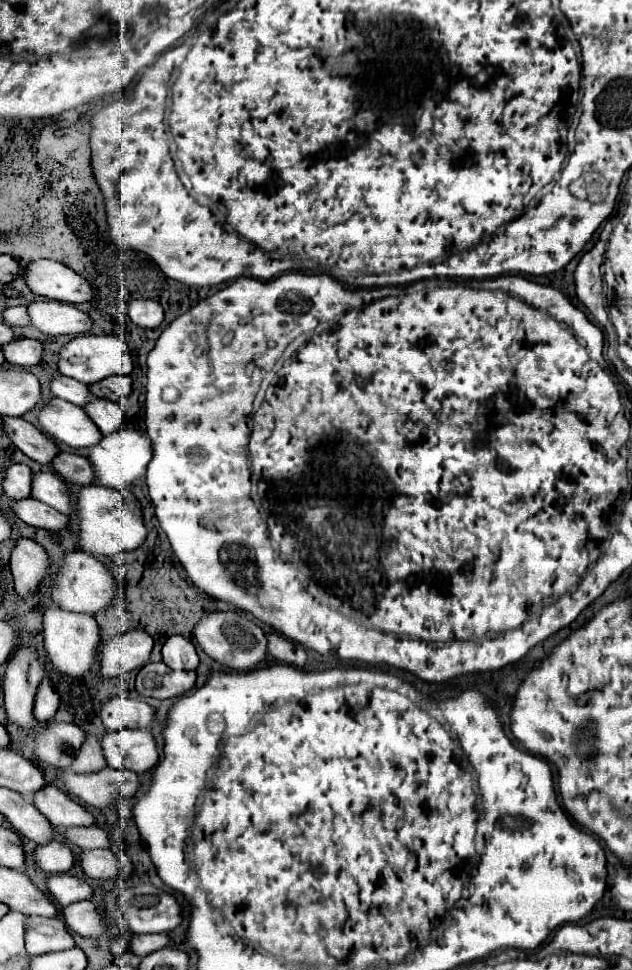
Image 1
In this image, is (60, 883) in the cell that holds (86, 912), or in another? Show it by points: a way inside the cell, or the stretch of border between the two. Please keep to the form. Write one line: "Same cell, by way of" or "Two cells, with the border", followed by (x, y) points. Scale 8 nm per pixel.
Two cells, with the border (59, 908), (74, 904), (75, 902), (91, 899)

